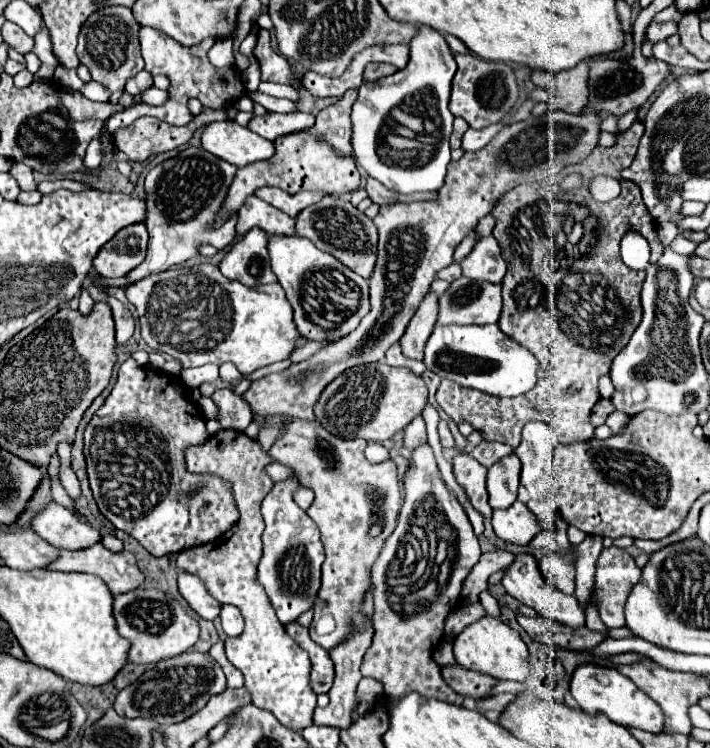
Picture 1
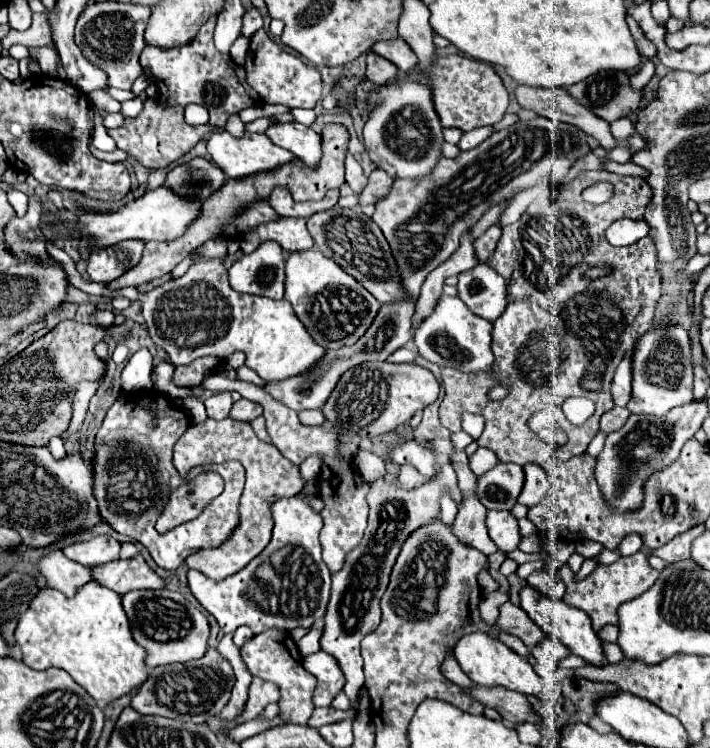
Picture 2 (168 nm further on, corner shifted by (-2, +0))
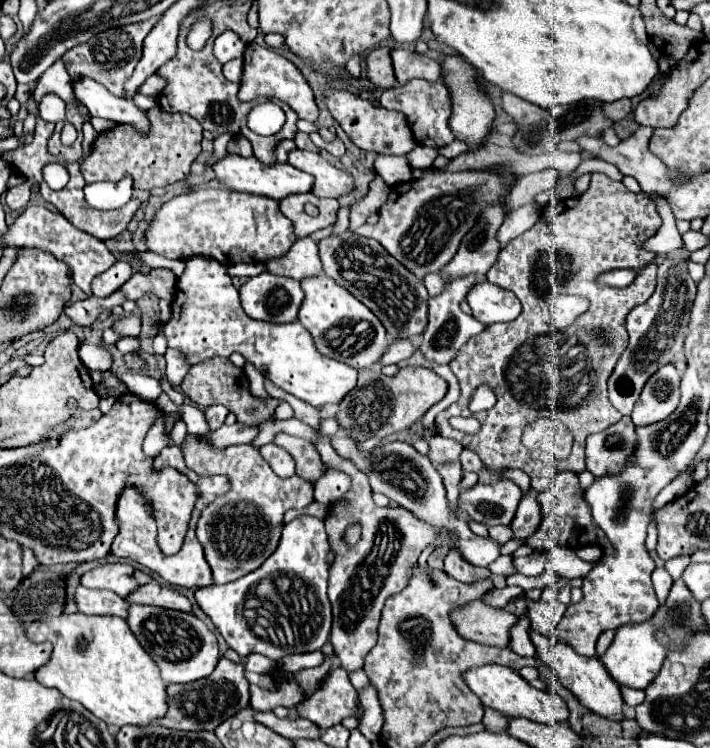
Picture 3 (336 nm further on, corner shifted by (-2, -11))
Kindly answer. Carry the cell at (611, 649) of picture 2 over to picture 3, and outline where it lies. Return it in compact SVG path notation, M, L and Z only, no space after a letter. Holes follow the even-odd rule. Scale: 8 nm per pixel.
M621 687L621 695L625 699L625 703L629 707L637 707L639 703L643 703L645 699L645 693L643 691L637 691L637 689L629 689L629 687Z

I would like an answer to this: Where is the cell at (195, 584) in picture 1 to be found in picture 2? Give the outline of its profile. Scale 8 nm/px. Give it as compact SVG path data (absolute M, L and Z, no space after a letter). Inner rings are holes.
M279 498L271 502L271 514L273 514L273 538L267 544L267 548L251 562L247 564L239 574L233 574L221 582L215 582L199 570L189 570L189 588L193 596L199 600L199 604L215 616L217 624L223 632L235 632L239 626L249 626L255 634L263 632L267 628L281 628L285 632L291 632L297 626L311 628L325 616L325 608L329 602L329 588L331 588L331 572L323 564L321 558L321 542L319 542L319 530L323 526L323 520L319 512L313 512L303 500L299 498Z

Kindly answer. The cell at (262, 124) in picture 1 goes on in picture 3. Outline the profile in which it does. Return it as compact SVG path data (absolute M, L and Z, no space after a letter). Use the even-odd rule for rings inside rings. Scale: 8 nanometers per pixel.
M295 149L295 151L289 153L289 165L297 167L299 171L311 173L315 177L313 193L317 197L335 197L335 199L339 199L341 195L347 195L355 189L353 177L349 173L345 173L343 169L333 167L319 153Z

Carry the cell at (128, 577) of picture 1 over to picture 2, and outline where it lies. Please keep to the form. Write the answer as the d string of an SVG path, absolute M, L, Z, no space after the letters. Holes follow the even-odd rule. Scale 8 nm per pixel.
M141 554L131 560L113 560L111 564L99 564L99 568L91 568L91 576L115 590L119 596L131 590L159 590L163 588L163 580L147 566Z

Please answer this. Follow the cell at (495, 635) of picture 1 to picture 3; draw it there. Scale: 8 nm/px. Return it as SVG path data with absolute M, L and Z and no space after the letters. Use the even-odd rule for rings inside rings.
M501 665L475 667L475 669L469 669L463 679L469 685L469 689L481 699L481 703L485 707L495 709L509 719L525 717L525 719L531 719L531 721L537 721L537 723L547 723L547 725L559 725L559 723L569 719L569 709L567 709L563 699L559 699L551 691L535 689L523 677L519 677L519 673L515 673L507 667L501 667Z

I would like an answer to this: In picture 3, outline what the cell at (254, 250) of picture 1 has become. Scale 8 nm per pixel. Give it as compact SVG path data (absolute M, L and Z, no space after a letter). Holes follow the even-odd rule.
M261 273L251 277L241 289L241 305L251 319L269 323L293 323L297 321L299 307L303 303L301 283L273 273Z

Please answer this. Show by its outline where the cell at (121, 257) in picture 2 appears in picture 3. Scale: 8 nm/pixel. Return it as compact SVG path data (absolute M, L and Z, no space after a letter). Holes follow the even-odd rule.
M117 261L111 269L103 271L101 275L97 275L91 281L91 291L93 291L95 297L107 297L113 291L117 291L131 275L133 275L131 265L129 263L123 263L123 261Z

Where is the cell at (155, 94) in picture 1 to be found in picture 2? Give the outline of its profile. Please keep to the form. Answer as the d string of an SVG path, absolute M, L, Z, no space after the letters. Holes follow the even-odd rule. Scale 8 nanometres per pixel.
M135 96L133 100L125 100L121 102L121 112L127 116L127 118L135 118L145 106L145 96Z

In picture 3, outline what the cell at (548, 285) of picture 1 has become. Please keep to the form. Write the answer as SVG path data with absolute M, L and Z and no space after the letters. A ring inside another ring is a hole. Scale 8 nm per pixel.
M593 173L589 189L581 197L573 199L573 207L561 207L561 209L563 211L559 215L555 215L555 221L547 221L545 217L541 217L535 223L535 227L531 227L523 235L515 237L499 253L497 263L487 271L487 275L485 275L487 281L501 289L513 291L517 295L517 299L521 301L523 311L517 319L513 319L509 323L495 323L495 325L485 327L483 333L475 335L475 339L469 339L459 349L459 355L449 365L459 379L461 395L453 405L449 405L449 409L441 411L435 417L439 435L451 437L451 439L459 441L463 447L475 451L489 471L521 469L525 473L533 473L533 460L539 460L544 473L544 491L539 493L545 493L547 489L551 489L557 473L549 478L549 474L546 474L549 472L547 470L547 457L549 456L523 447L521 433L523 433L525 425L539 417L549 417L549 419L561 421L567 429L571 429L571 433L575 437L571 455L561 461L561 471L571 471L571 473L585 471L585 437L589 433L599 433L599 431L607 429L609 425L617 423L623 417L609 403L607 379L609 379L615 363L619 361L621 353L627 347L625 317L635 305L645 303L653 295L655 279L657 279L657 265L651 263L655 259L655 253L643 249L643 243L649 237L653 237L657 233L657 229L661 227L661 217L657 213L657 205L655 205L655 201L651 201L649 195L631 193L621 181L613 181L603 173ZM629 267L639 269L641 273L625 289L601 289L597 285L597 277L601 273L611 271L611 269L629 269ZM555 293L585 295L591 299L591 307L587 313L583 313L575 321L575 325L571 325L567 329L557 329L551 325L551 319L549 319L549 303ZM601 327L609 327L609 331L611 331L609 337L613 337L611 345L605 345L603 337L599 337L599 333L603 331ZM481 385L489 385L493 389L497 403L489 411L471 413L467 395L473 395L473 391ZM451 417L475 417L481 423L481 429L477 431L477 435L467 435L449 425Z

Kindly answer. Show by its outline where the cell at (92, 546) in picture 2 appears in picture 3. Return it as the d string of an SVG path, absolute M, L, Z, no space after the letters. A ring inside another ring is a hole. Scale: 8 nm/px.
M127 563L101 565L101 567L85 573L81 579L81 585L89 587L89 589L109 589L123 599L127 599L127 595L131 595L131 591L139 589L139 583L133 577L133 567Z

